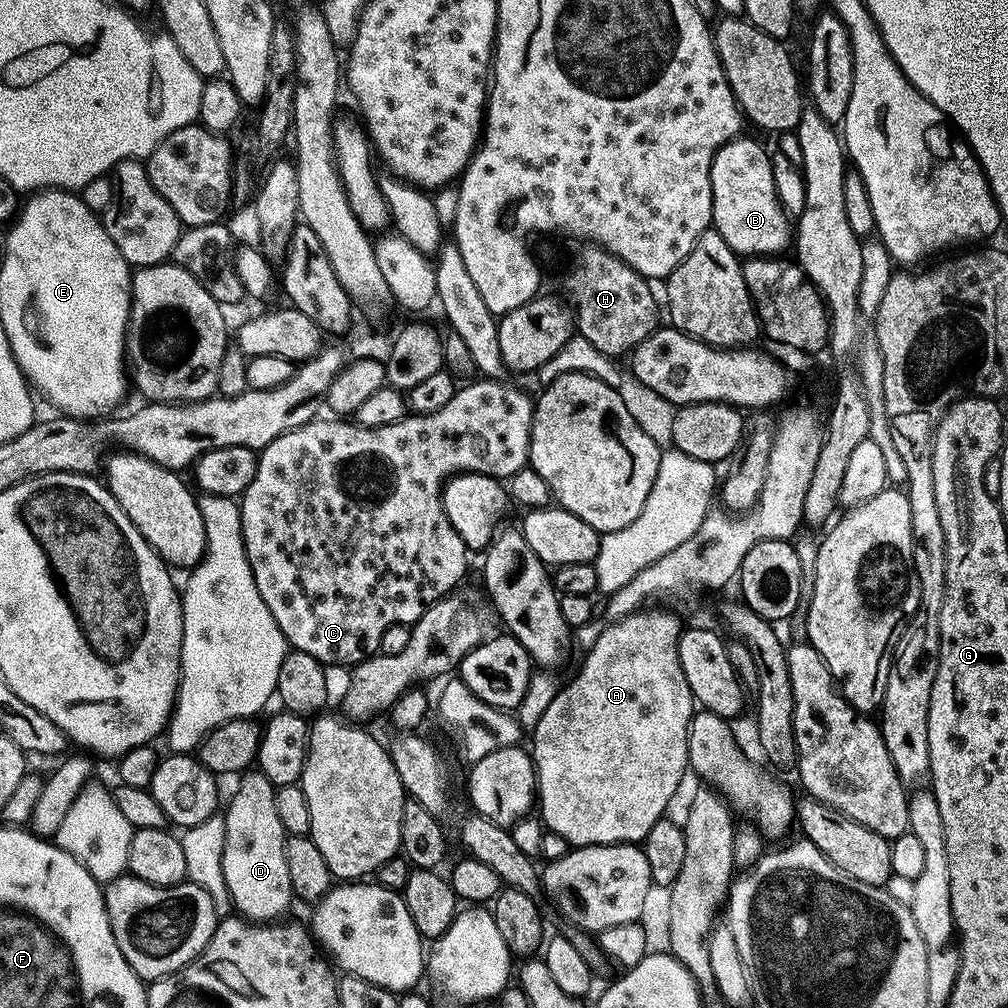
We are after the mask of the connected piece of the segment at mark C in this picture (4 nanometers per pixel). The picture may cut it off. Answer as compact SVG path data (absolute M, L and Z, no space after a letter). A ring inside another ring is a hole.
M317 418L312 423L278 438L272 445L259 453L257 477L254 478L253 484L249 486L242 500L244 549L248 551L248 561L256 579L258 594L262 594L262 602L266 602L270 614L274 614L274 622L278 622L284 640L287 643L292 643L291 647L295 651L305 652L318 658L318 662L322 665L349 664L349 666L355 666L363 664L365 660L373 659L380 652L382 638L386 634L386 630L399 624L416 625L437 602L444 599L445 596L453 595L459 589L456 587L463 582L464 575L468 572L470 549L466 546L466 542L462 542L458 530L454 530L444 509L444 486L453 477L450 470L454 470L454 464L452 464L452 458L448 458L452 454L444 454L440 442L438 440L434 442L434 438L428 434L423 424L416 422L414 424L412 419L405 418L385 428L362 428L355 422L345 422L340 418L328 419L332 420ZM362 454L382 456L384 460L388 460L390 466L384 466L386 476L376 478L376 482L370 486L370 488L374 488L372 498L360 496L360 494L368 494L368 490L362 490L362 488L368 488L368 484L360 486L361 482L354 482L356 488L354 488L354 492L350 492L350 500L348 500L346 498L348 494L340 492L340 480L338 480L336 470L338 470L340 462L344 462L352 456L362 456Z

